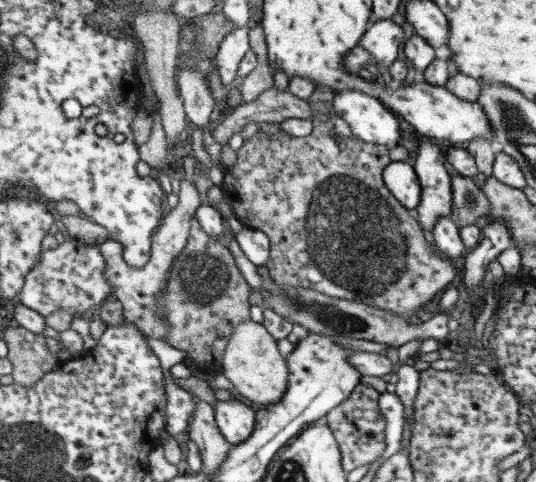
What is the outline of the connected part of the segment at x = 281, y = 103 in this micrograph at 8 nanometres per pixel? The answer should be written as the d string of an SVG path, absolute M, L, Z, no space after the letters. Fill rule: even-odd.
M272 85L259 95L247 98L246 102L237 106L212 131L212 138L225 144L232 134L239 133L249 122L281 123L287 118L311 118L311 108L306 100L302 100L287 89L278 90Z

